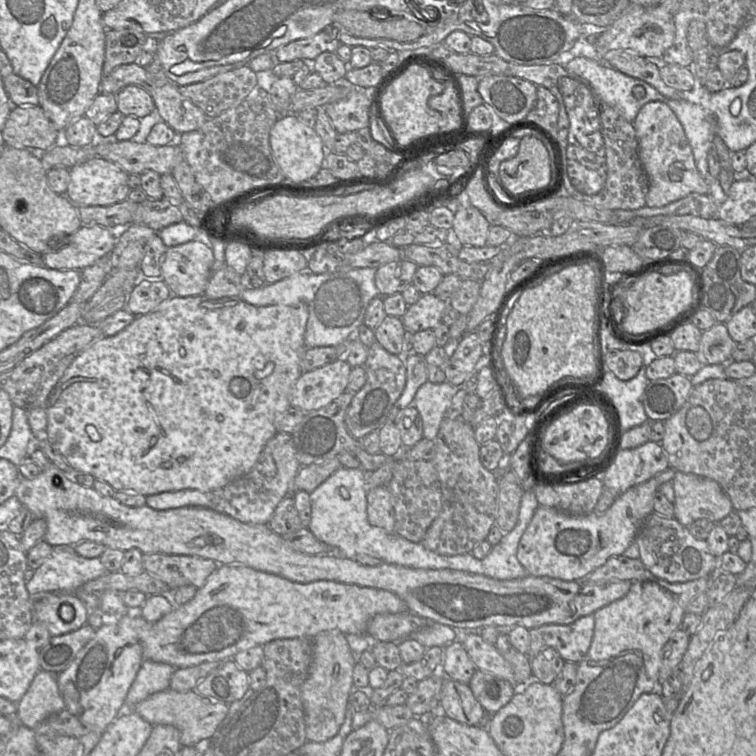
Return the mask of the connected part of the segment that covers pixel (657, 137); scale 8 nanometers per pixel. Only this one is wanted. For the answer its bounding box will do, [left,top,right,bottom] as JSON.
[633,102,709,207]

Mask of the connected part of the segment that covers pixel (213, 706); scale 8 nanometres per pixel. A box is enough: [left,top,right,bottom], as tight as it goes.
[133,689,229,747]

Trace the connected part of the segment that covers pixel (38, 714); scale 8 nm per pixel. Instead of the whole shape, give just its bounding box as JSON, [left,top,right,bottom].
[17,670,65,729]

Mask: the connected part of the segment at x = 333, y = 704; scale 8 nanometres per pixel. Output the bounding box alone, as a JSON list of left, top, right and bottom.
[301,631,355,742]

